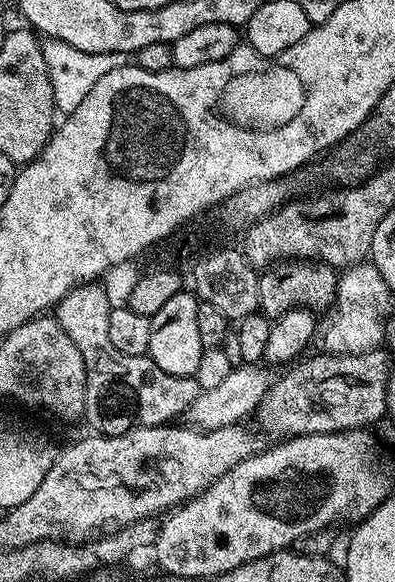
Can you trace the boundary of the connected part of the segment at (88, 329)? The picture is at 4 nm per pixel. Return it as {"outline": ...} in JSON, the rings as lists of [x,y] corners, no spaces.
{"outline":[[[84,282],[70,289],[55,304],[55,319],[59,327],[65,331],[67,338],[75,342],[79,354],[83,354],[83,366],[87,370],[87,394],[85,395],[84,423],[90,424],[94,433],[103,436],[122,436],[133,428],[158,428],[168,425],[168,420],[184,417],[186,410],[195,402],[202,392],[197,385],[196,376],[176,376],[167,370],[158,369],[152,358],[143,356],[128,356],[115,346],[111,346],[111,337],[107,331],[107,322],[111,311],[109,296],[100,282]]]}

